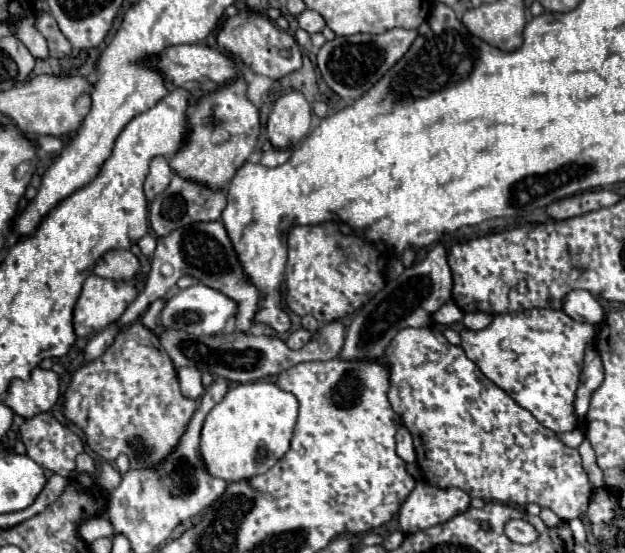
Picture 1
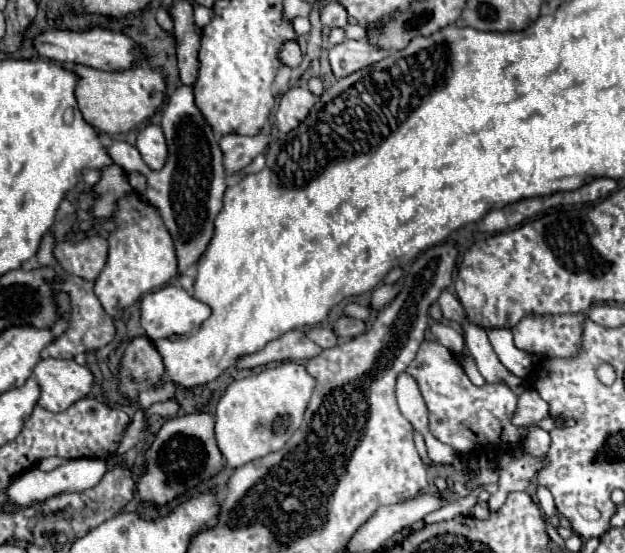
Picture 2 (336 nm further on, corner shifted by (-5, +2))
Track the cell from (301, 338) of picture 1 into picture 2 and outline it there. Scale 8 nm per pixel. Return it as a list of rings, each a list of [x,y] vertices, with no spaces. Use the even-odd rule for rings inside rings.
[[[315,326],[315,328],[307,330],[307,338],[311,338],[321,348],[333,348],[337,344],[337,336],[333,334],[333,330],[321,328],[321,326]]]

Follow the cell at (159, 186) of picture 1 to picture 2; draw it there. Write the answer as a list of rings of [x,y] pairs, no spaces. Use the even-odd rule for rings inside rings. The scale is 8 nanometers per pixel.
[[[147,126],[145,130],[141,130],[137,136],[137,150],[151,170],[163,168],[163,164],[167,162],[167,144],[163,130],[159,126]]]

